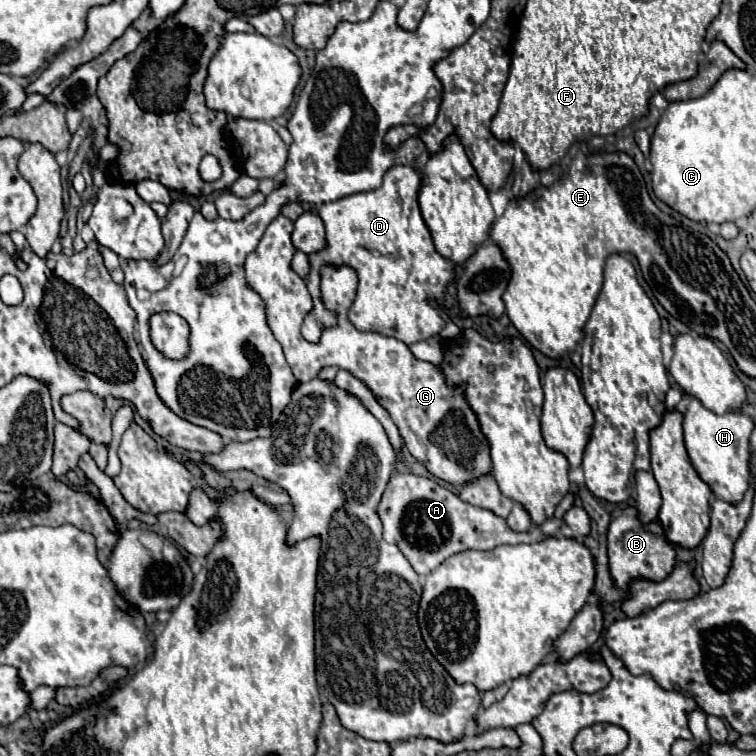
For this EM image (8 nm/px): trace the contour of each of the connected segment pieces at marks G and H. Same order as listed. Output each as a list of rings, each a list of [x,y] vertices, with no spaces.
[[[277,216],[267,226],[265,236],[261,238],[257,250],[253,250],[253,254],[249,254],[245,258],[243,268],[245,268],[247,284],[267,304],[267,324],[269,324],[273,336],[277,338],[277,342],[283,346],[285,358],[287,358],[295,378],[299,382],[309,382],[325,366],[337,366],[341,370],[347,370],[357,380],[367,384],[367,388],[371,388],[371,392],[375,392],[375,398],[391,414],[395,426],[399,428],[399,434],[401,434],[407,450],[411,452],[411,456],[415,460],[419,460],[435,478],[445,480],[453,486],[459,486],[459,484],[469,484],[471,480],[479,480],[479,476],[491,474],[491,454],[489,454],[487,438],[483,436],[483,432],[479,428],[479,420],[477,420],[475,412],[471,412],[471,408],[467,408],[467,400],[463,400],[463,392],[459,392],[459,388],[447,388],[447,380],[443,380],[443,372],[439,372],[439,368],[431,362],[417,360],[405,342],[377,334],[377,332],[359,332],[353,328],[351,322],[345,322],[343,326],[335,326],[335,328],[325,328],[319,344],[311,344],[311,342],[303,340],[301,324],[313,304],[311,304],[311,296],[307,292],[303,278],[291,270],[291,258],[295,254],[295,248],[291,244],[291,232],[293,232],[293,222],[285,216]]]
[[[691,396],[691,404],[683,418],[683,430],[685,430],[685,446],[689,452],[689,458],[699,472],[701,480],[709,484],[709,488],[715,492],[717,498],[737,504],[743,494],[749,488],[751,480],[751,448],[749,448],[749,436],[755,428],[755,422],[741,414],[741,412],[727,412],[727,414],[715,414],[707,410],[699,400]]]

